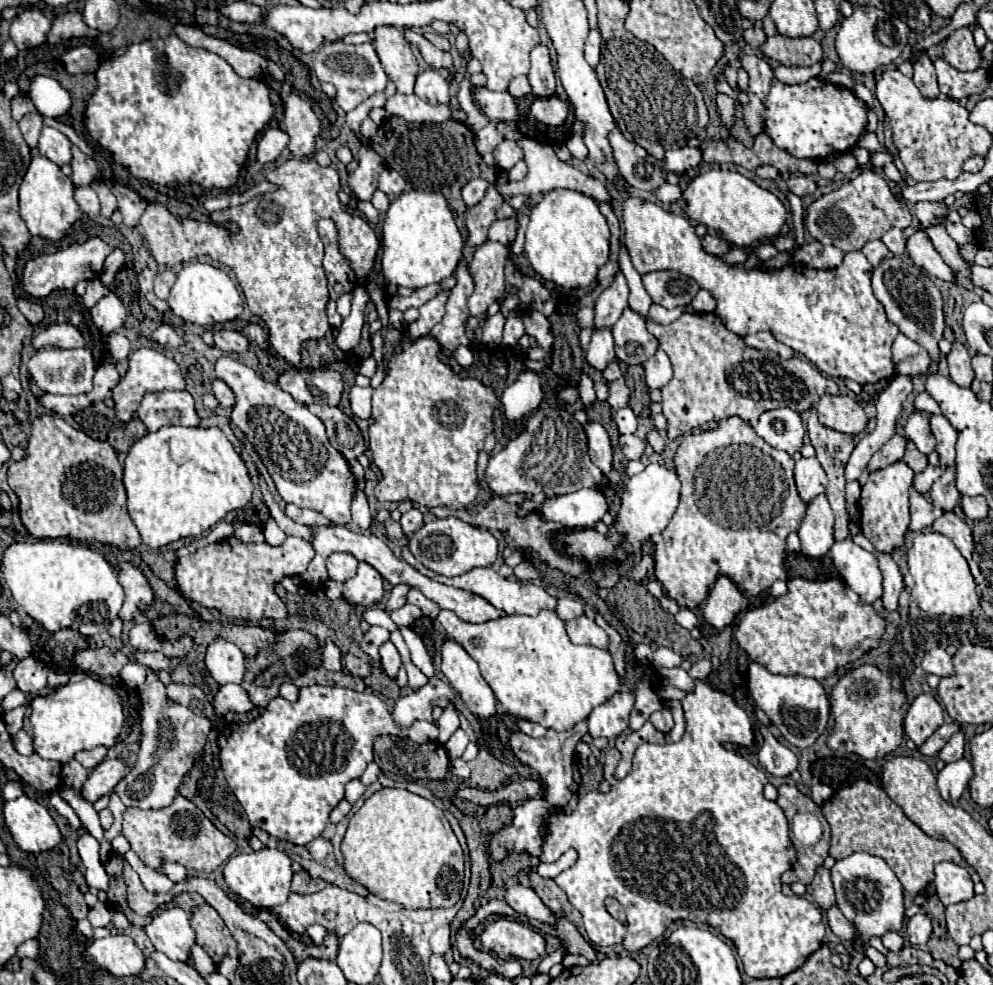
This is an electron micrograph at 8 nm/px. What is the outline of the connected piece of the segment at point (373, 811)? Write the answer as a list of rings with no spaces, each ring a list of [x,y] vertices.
[[[400,788],[374,792],[350,818],[342,840],[344,868],[372,894],[406,908],[450,908],[460,900],[464,852],[434,802]]]

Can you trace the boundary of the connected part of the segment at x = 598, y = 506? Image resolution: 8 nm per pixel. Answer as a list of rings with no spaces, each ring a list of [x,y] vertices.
[[[582,488],[572,494],[548,498],[542,506],[542,518],[570,528],[594,528],[608,512],[606,498],[596,488]]]

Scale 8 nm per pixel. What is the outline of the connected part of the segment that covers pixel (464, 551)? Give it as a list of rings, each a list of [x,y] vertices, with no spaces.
[[[434,518],[412,534],[410,550],[426,568],[454,578],[478,566],[492,566],[498,558],[498,540],[486,528],[470,526],[458,518]]]

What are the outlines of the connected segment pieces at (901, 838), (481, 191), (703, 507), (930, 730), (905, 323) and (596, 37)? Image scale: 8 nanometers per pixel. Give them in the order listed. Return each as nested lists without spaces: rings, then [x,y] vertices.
[[[856,780],[854,784],[838,790],[830,800],[822,804],[822,814],[832,828],[832,858],[840,860],[858,850],[880,856],[890,864],[904,890],[910,894],[920,894],[926,884],[934,880],[934,864],[942,860],[962,864],[962,856],[954,844],[924,834],[912,820],[904,816],[904,812],[888,798],[880,786],[866,780]]]
[[[474,178],[474,180],[470,180],[470,182],[462,188],[462,198],[464,198],[466,206],[468,206],[468,208],[470,208],[470,206],[476,206],[476,204],[484,198],[484,194],[486,194],[488,188],[490,188],[490,182],[484,180],[484,178]]]
[[[728,418],[720,422],[716,430],[688,434],[680,444],[674,462],[682,480],[680,506],[662,532],[662,548],[654,552],[654,576],[664,586],[666,596],[674,598],[680,608],[694,610],[708,596],[718,576],[728,576],[738,588],[748,592],[748,596],[760,594],[778,578],[786,578],[786,536],[798,530],[804,518],[802,514],[806,512],[806,502],[800,500],[794,484],[792,456],[768,446],[756,436],[752,426],[740,418]]]
[[[922,694],[912,702],[904,718],[904,732],[916,746],[922,746],[926,738],[930,738],[930,734],[934,734],[942,724],[944,724],[942,706],[930,694]]]
[[[888,256],[874,268],[872,288],[878,302],[882,302],[882,306],[886,308],[888,320],[894,322],[902,334],[924,346],[930,352],[932,360],[938,362],[942,356],[938,350],[938,342],[942,340],[944,312],[940,290],[934,286],[928,274],[918,270],[914,264],[906,264],[900,256]]]
[[[590,30],[588,32],[588,40],[586,40],[586,46],[584,46],[584,58],[586,62],[596,68],[598,64],[598,58],[600,58],[600,42],[602,42],[602,36],[598,30]]]

